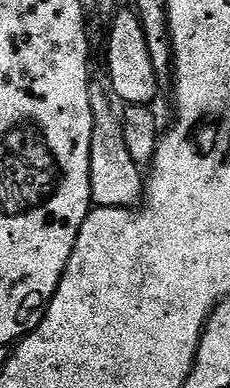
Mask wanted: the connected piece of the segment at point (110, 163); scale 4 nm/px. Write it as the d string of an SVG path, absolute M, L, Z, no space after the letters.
M93 90L90 97L90 109L94 117L94 133L90 143L92 202L96 207L135 208L145 198L146 175L145 172L140 172L143 171L141 164L136 163L134 157L130 157L130 145L126 141L121 112L118 110L113 96L107 90L104 91Z

